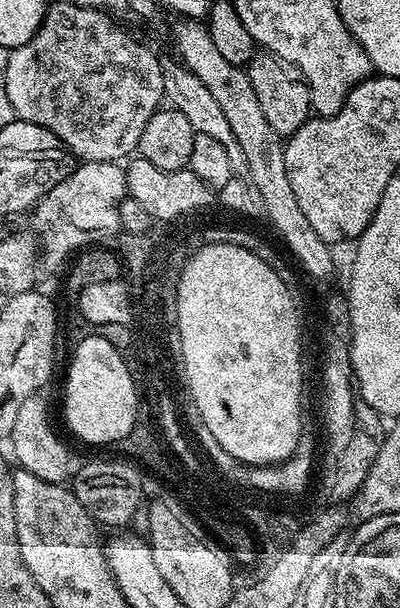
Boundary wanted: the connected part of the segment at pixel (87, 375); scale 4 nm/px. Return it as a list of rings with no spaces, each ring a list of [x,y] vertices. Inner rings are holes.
[[[91,337],[89,343],[80,346],[76,362],[67,363],[68,379],[64,382],[64,418],[68,426],[87,444],[97,439],[116,438],[128,430],[133,410],[128,412],[128,392],[132,384],[124,374],[122,357],[108,340]],[[130,414],[130,418],[128,418]]]

